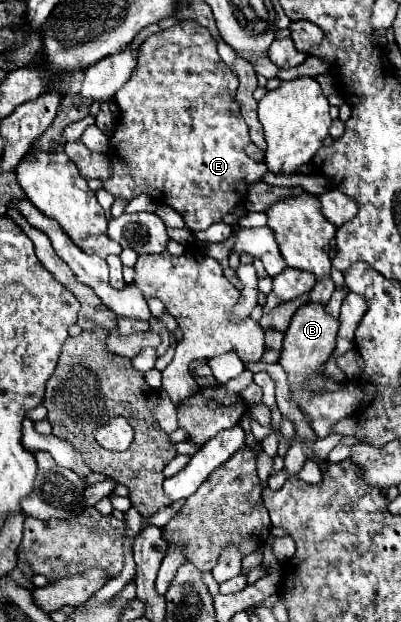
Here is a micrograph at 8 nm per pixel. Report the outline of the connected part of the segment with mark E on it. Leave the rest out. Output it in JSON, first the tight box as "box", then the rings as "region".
{"box":[104,22,268,232],"region":[[[180,22],[178,26],[172,26],[168,30],[162,30],[158,34],[152,34],[150,38],[146,38],[144,44],[140,46],[140,58],[138,58],[138,64],[136,64],[130,80],[114,94],[114,100],[118,104],[118,108],[120,108],[120,120],[116,124],[116,130],[114,130],[112,138],[110,138],[108,158],[110,158],[110,164],[112,164],[112,178],[108,178],[104,182],[104,188],[114,198],[126,198],[126,200],[132,200],[132,198],[136,198],[140,194],[146,194],[152,200],[156,200],[156,196],[158,196],[158,202],[160,204],[172,206],[178,214],[182,214],[182,218],[186,222],[186,228],[192,230],[192,232],[206,230],[210,224],[220,222],[224,214],[228,214],[234,206],[238,206],[238,204],[244,202],[244,196],[246,196],[248,186],[252,182],[258,182],[268,172],[268,168],[262,162],[250,160],[244,154],[244,146],[250,142],[250,136],[248,136],[248,126],[246,126],[246,122],[244,122],[244,118],[240,114],[240,106],[236,102],[236,88],[238,88],[238,78],[232,76],[232,72],[228,70],[228,66],[218,56],[218,52],[216,52],[216,40],[210,36],[210,32],[206,28],[198,26],[198,22]]]}

